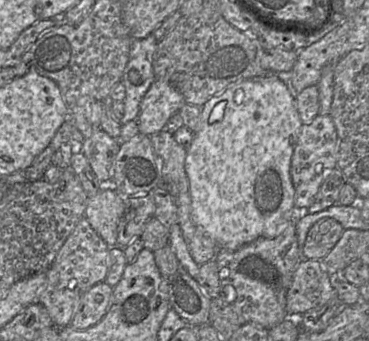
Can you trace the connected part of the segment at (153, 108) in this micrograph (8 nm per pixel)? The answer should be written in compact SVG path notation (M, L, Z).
M155 79L140 102L139 114L136 119L139 132L151 137L162 131L170 117L177 113L185 103L181 93L165 80Z

